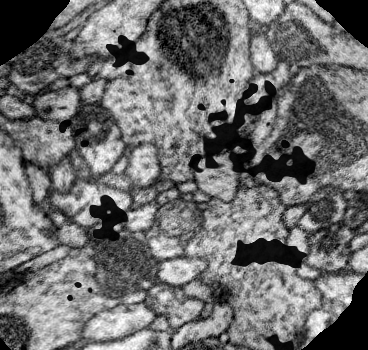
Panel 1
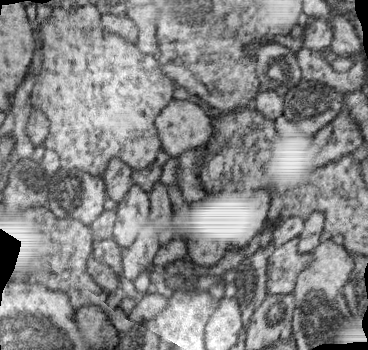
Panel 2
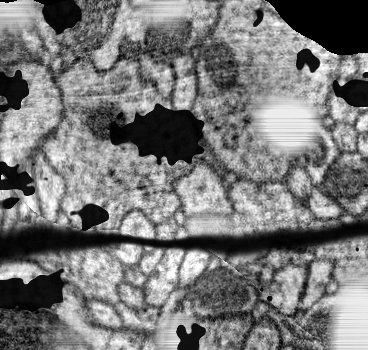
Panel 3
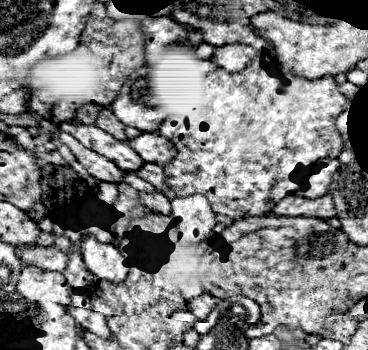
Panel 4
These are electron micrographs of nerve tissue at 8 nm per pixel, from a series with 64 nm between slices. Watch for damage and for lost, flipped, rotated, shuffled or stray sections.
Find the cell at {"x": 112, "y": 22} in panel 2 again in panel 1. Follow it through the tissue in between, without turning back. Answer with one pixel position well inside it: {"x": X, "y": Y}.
{"x": 262, "y": 55}

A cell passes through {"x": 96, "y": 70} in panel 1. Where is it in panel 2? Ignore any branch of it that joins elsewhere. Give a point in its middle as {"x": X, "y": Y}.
{"x": 38, "y": 125}

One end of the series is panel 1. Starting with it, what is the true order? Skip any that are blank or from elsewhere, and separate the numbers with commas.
1, 3, 4, 2

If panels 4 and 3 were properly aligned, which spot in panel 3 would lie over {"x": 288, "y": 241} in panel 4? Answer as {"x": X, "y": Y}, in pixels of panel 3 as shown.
{"x": 217, "y": 86}

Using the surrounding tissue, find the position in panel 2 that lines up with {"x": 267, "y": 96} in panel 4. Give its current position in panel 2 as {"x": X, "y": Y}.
{"x": 62, "y": 92}

